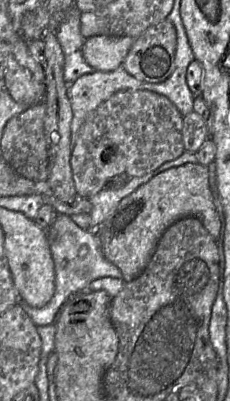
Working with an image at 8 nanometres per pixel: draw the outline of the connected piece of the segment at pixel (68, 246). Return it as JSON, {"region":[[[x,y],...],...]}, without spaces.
{"region":[[[66,214],[56,215],[46,231],[55,268],[54,295],[42,308],[31,307],[18,297],[18,304],[37,326],[52,324],[56,313],[67,299],[82,290],[90,290],[89,285],[95,279],[103,277],[122,279],[121,271],[104,257],[97,234],[90,230],[81,229],[70,216]]]}

